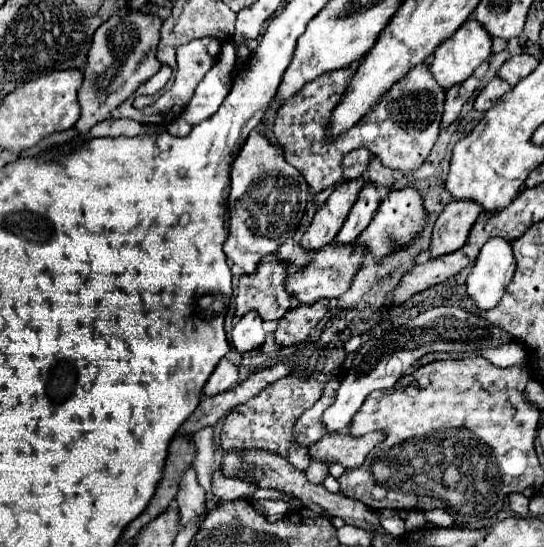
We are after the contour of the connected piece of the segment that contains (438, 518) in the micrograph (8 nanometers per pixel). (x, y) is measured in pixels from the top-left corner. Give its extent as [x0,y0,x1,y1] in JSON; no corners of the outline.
[425,510,453,528]

